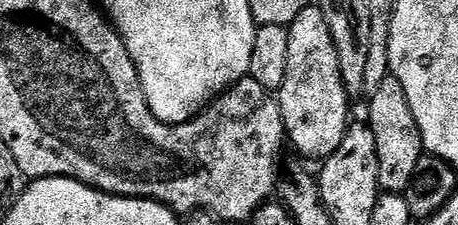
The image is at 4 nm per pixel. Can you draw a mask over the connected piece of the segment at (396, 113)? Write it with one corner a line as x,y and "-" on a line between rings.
390,74
379,82
379,86
368,97
369,117
367,123
375,134
375,150
377,151
377,187
381,192
405,193
411,186
411,174
415,174
415,165
423,155
419,126
415,122
415,114
411,114
411,106
407,102
407,94
403,94
403,86

